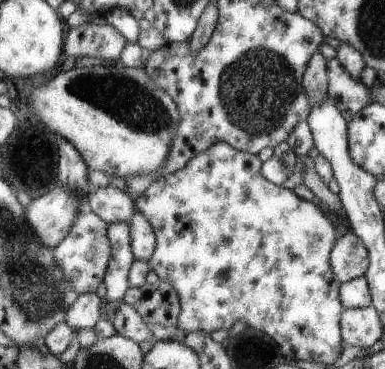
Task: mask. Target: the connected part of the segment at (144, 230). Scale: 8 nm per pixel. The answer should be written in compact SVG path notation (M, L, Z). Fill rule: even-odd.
M135 210L127 225L129 226L129 241L136 261L148 261L155 247L155 234L150 227L150 223L146 221L146 217Z

